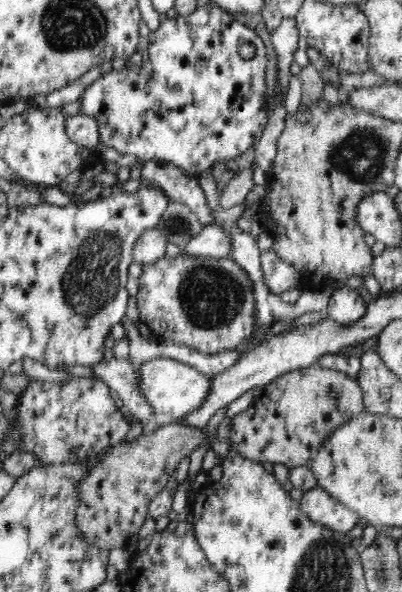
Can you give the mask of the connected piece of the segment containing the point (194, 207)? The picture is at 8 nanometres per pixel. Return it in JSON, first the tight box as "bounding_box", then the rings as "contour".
{"bounding_box":[140,160,213,225],"contour":[[[153,160],[141,162],[140,174],[161,186],[171,200],[187,205],[201,225],[213,225],[212,209],[207,205],[205,194],[193,174],[173,166],[173,163]]]}

